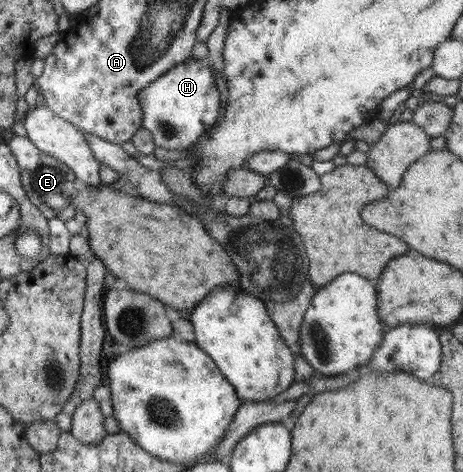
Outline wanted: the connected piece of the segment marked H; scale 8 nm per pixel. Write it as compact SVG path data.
M189 57L170 68L138 92L138 102L142 110L142 128L151 132L156 146L167 150L185 151L198 142L218 122L222 108L209 58Z

